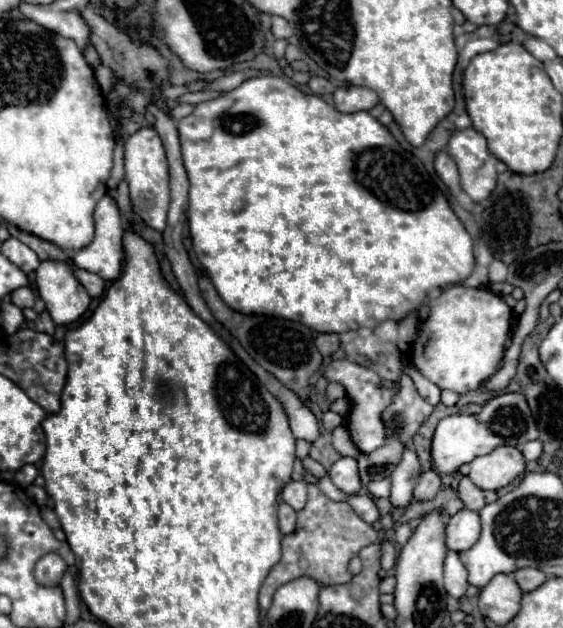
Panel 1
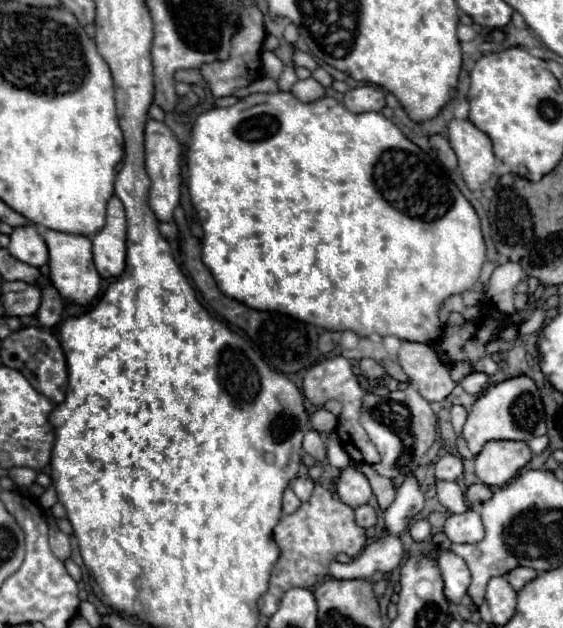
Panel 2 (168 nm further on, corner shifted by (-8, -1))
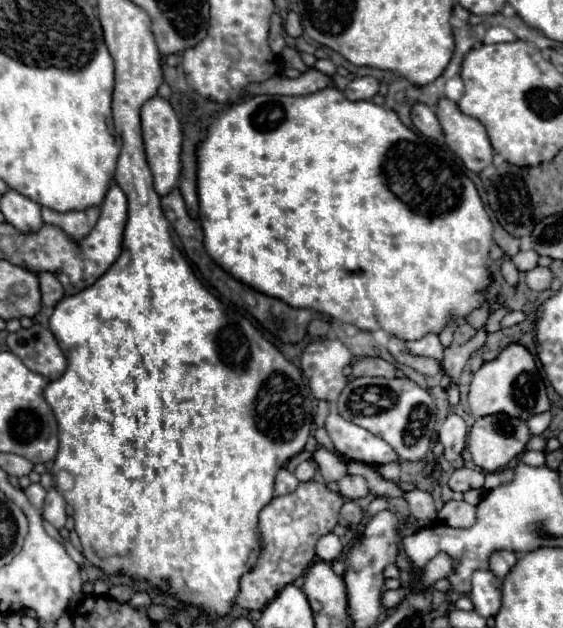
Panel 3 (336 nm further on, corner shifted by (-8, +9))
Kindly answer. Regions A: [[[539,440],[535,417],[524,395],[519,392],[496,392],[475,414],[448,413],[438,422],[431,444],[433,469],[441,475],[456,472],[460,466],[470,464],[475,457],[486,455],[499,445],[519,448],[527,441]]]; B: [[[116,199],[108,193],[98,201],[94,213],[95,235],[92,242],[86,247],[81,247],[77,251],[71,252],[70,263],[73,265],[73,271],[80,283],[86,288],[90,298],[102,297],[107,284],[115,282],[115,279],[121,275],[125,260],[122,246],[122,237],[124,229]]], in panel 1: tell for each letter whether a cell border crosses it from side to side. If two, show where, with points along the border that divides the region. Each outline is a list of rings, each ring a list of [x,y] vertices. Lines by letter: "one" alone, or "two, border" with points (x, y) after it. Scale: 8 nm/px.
A: one
B: two, border (73, 265), (97, 274), (106, 284)

